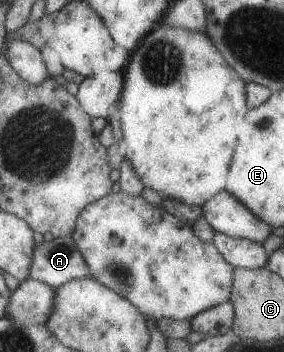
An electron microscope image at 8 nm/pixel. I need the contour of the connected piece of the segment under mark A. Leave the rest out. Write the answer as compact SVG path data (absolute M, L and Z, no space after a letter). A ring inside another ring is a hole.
M73 236L53 237L35 247L29 278L58 290L71 280L91 278L91 271Z

